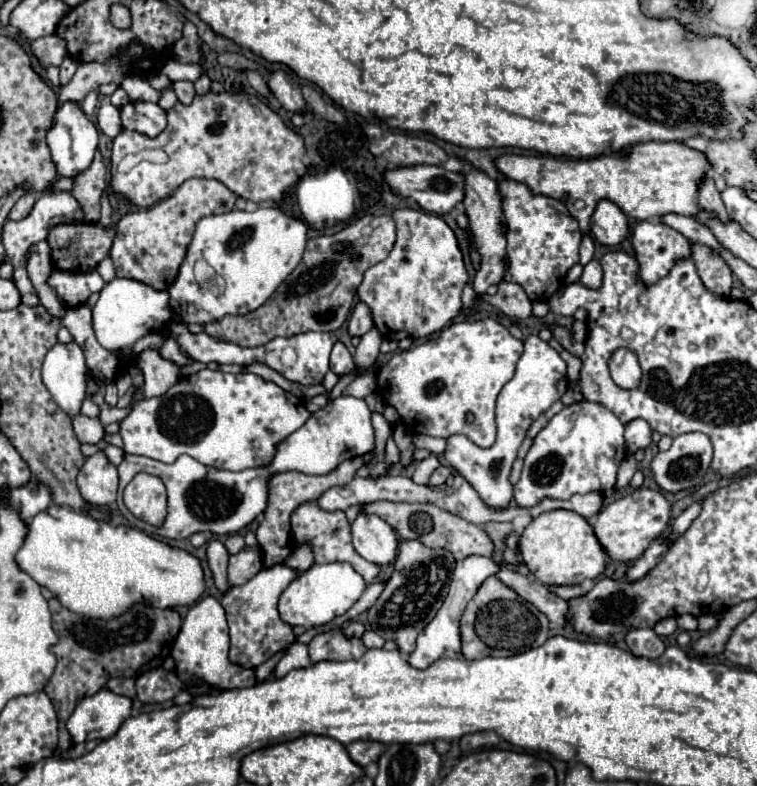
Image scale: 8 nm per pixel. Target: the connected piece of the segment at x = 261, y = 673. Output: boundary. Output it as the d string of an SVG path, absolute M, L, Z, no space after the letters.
M277 653L277 655L275 655L275 657L271 657L267 663L259 665L259 667L255 669L255 677L257 677L257 681L263 681L263 679L265 679L265 677L267 677L267 675L269 675L273 669L275 669L277 661L281 659L281 655L283 655L283 653Z

